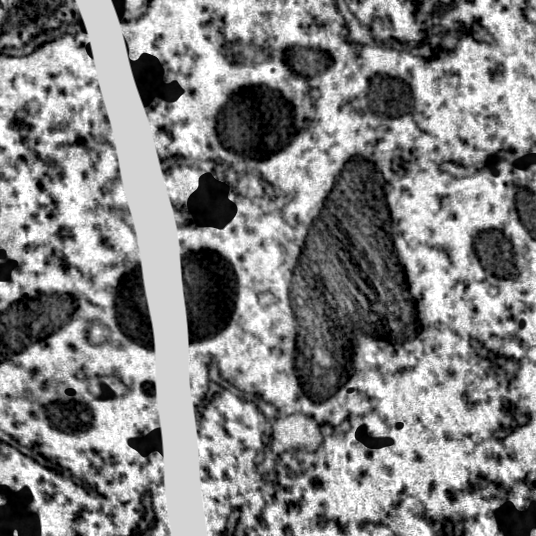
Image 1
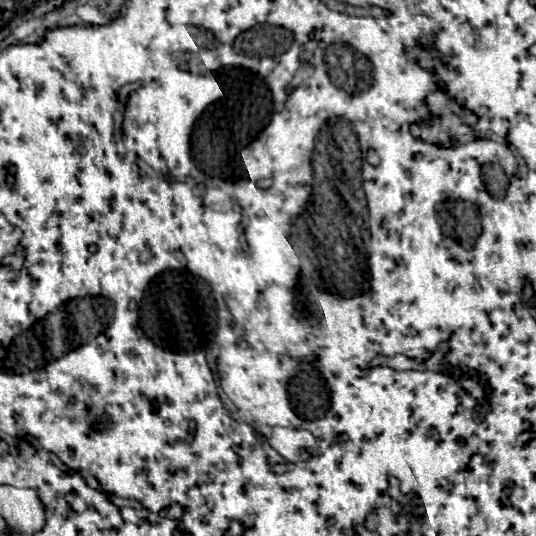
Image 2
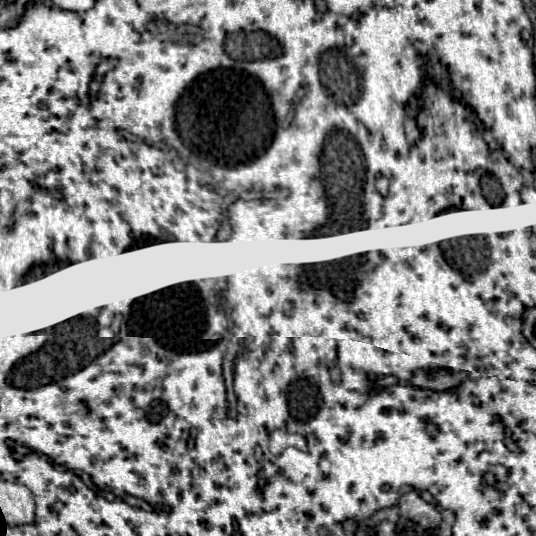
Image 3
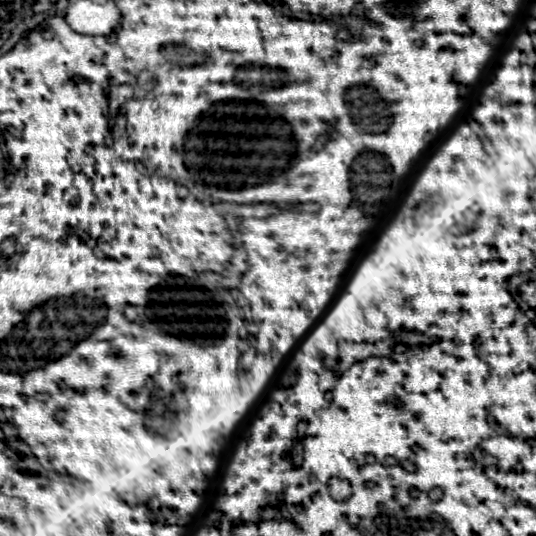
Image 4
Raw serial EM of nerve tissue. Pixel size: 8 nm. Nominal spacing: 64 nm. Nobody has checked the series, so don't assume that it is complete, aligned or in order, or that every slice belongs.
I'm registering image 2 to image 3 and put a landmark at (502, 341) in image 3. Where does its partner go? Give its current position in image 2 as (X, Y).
(494, 307)

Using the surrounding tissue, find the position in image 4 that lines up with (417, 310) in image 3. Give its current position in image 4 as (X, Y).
(409, 275)

